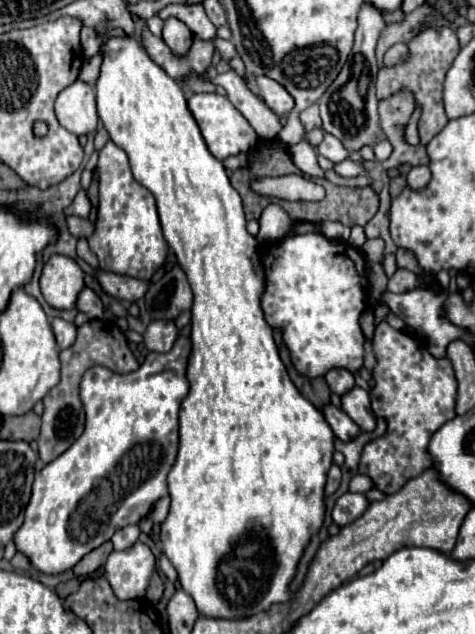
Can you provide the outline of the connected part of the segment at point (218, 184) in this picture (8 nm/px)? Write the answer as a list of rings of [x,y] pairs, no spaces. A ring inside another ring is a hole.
[[[123,34],[123,36],[109,36],[107,40],[101,42],[101,50],[99,50],[103,62],[101,62],[101,70],[99,70],[99,78],[95,84],[97,90],[97,112],[99,118],[105,126],[105,130],[109,132],[109,138],[115,142],[107,142],[103,146],[103,150],[99,152],[99,164],[97,164],[97,172],[99,172],[99,208],[97,208],[97,222],[95,222],[95,230],[89,236],[89,248],[91,252],[97,256],[99,266],[103,270],[109,272],[117,272],[117,274],[127,274],[139,280],[151,280],[151,276],[165,264],[167,258],[167,242],[171,246],[171,250],[177,256],[177,262],[181,264],[181,268],[185,270],[191,290],[193,290],[193,308],[191,308],[191,358],[189,358],[189,366],[187,366],[187,380],[191,384],[187,398],[181,404],[181,414],[179,414],[179,454],[175,460],[175,466],[171,468],[169,476],[167,476],[167,486],[169,486],[169,496],[171,496],[171,510],[167,520],[161,524],[161,544],[163,544],[163,552],[167,554],[167,558],[171,560],[171,564],[175,566],[177,574],[179,574],[179,582],[181,588],[195,600],[197,610],[201,616],[209,616],[209,618],[249,618],[255,616],[259,612],[265,612],[271,608],[271,604],[279,604],[279,602],[289,602],[291,592],[289,592],[289,584],[297,572],[299,560],[303,556],[303,550],[307,548],[309,540],[313,534],[317,534],[323,526],[325,520],[325,478],[327,478],[327,470],[333,462],[333,430],[327,426],[323,414],[307,400],[299,394],[299,390],[295,388],[295,384],[291,382],[285,364],[279,358],[279,350],[275,346],[273,340],[273,330],[269,328],[269,324],[263,318],[263,310],[261,310],[261,294],[263,294],[263,286],[265,286],[265,276],[263,276],[263,268],[261,268],[261,260],[257,254],[257,240],[247,232],[245,224],[245,214],[243,214],[243,202],[237,194],[237,190],[229,184],[227,172],[223,168],[223,164],[209,152],[201,130],[187,106],[187,98],[183,96],[183,88],[177,84],[177,80],[173,80],[161,66],[157,66],[149,54],[145,52],[145,48],[131,36],[131,34]]]

